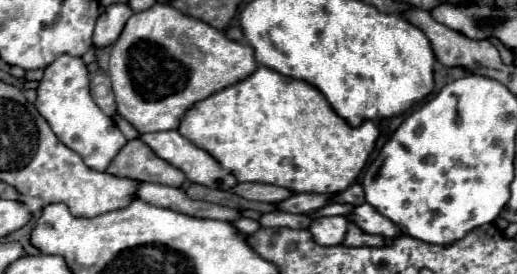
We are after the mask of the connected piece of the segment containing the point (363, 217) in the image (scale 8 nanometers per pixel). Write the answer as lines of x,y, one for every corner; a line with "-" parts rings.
367,203
359,205
353,209
351,215
347,215
349,221
357,223
365,233
375,233
375,235
383,235
387,239
395,239
405,235
401,231
401,227
393,227
393,223
389,223
389,219
385,219
379,211
375,211
373,207
369,207

